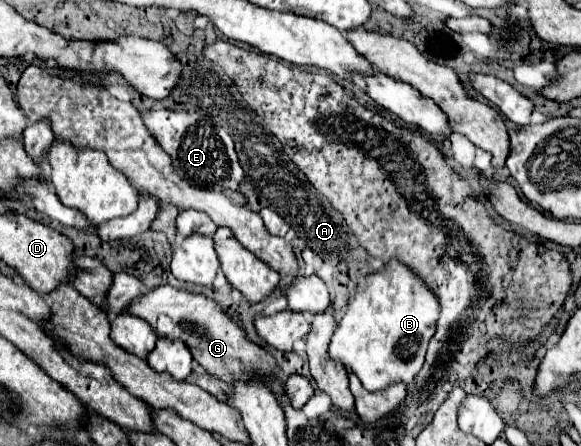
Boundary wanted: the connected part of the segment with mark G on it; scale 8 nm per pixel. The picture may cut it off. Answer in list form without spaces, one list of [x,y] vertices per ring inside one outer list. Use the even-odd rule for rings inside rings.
[[[160,285],[156,289],[150,289],[136,297],[124,313],[142,317],[148,321],[148,325],[158,333],[158,337],[168,339],[180,339],[190,349],[192,357],[206,367],[208,373],[212,373],[220,381],[234,381],[234,379],[246,379],[246,373],[260,373],[264,381],[270,383],[270,369],[274,367],[272,355],[268,355],[264,349],[254,345],[244,329],[232,321],[212,299],[188,293],[184,289],[174,289],[170,285]]]

